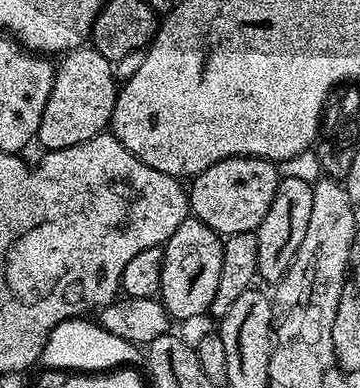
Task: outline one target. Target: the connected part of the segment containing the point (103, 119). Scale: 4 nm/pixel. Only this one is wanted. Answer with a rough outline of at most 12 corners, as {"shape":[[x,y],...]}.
{"shape":[[91,45],[60,56],[36,142],[91,141],[112,124],[114,64]]}

